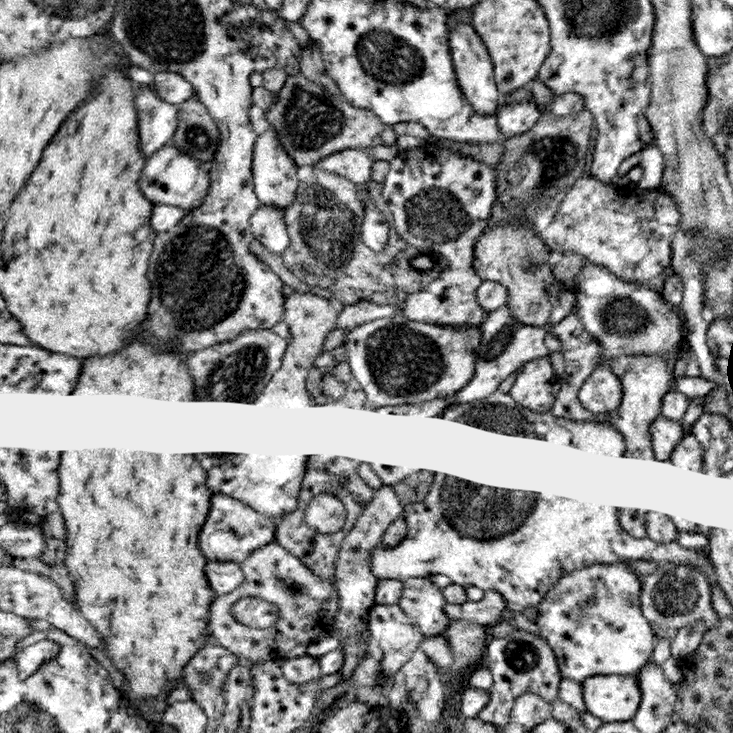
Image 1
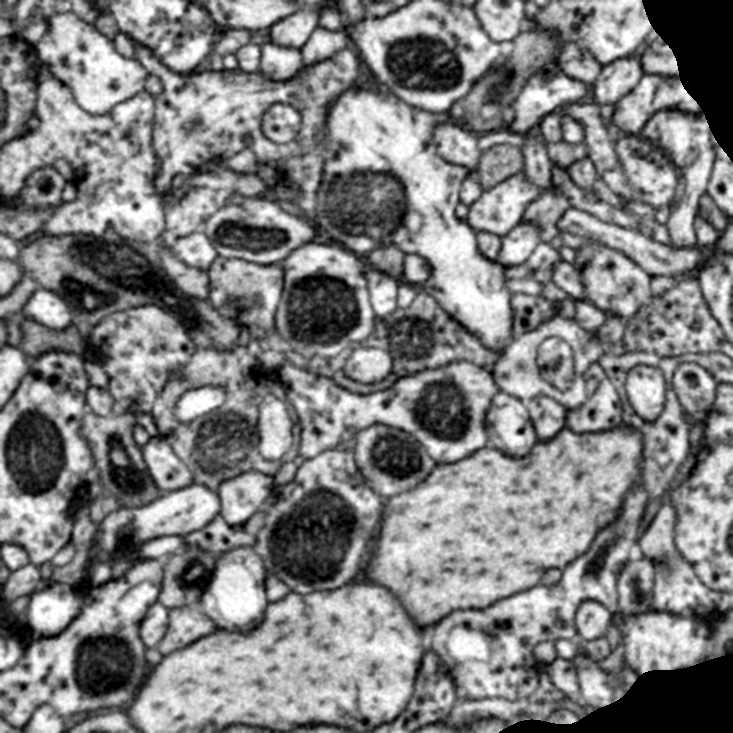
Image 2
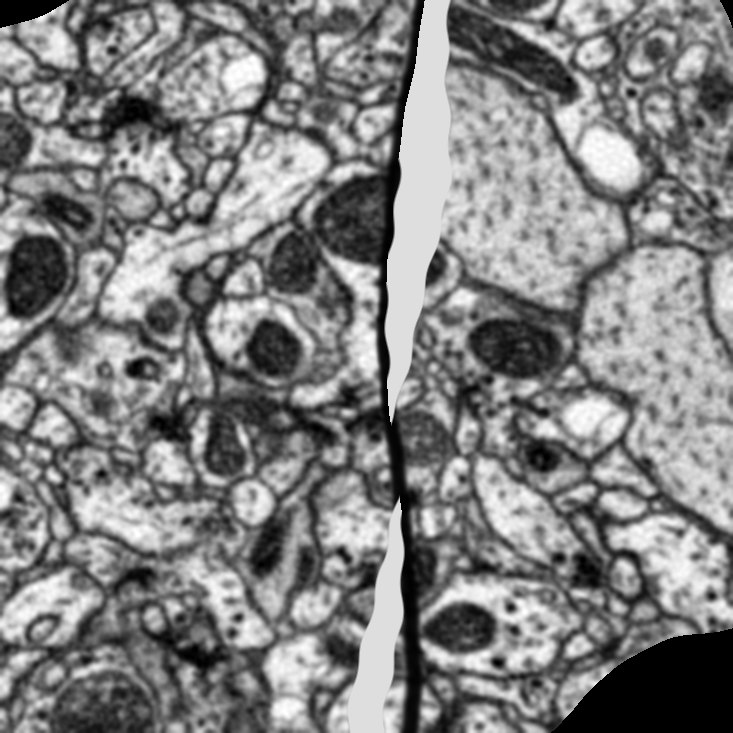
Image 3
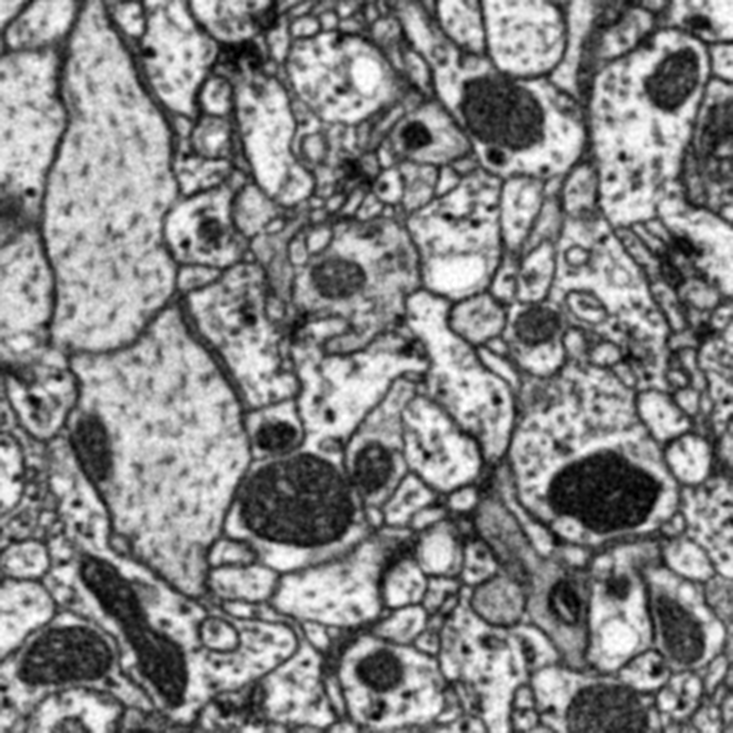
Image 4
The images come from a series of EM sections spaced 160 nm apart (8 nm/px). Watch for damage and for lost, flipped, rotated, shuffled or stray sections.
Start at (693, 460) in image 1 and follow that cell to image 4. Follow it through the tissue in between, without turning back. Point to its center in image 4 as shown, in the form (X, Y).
(690, 458)

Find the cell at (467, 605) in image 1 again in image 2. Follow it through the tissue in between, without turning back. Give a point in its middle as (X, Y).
(454, 143)

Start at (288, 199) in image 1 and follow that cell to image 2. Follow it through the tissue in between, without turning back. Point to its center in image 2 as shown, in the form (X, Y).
(182, 510)

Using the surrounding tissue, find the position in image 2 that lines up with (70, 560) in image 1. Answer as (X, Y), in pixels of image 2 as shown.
(584, 560)

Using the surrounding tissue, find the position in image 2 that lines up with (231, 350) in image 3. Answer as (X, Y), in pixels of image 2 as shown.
(326, 262)

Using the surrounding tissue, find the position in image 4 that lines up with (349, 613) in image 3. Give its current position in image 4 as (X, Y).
(490, 151)

